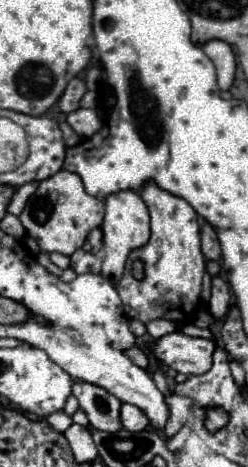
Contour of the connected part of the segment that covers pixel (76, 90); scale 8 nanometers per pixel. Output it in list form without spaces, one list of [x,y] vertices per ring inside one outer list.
[[[73,78],[73,80],[67,84],[61,100],[57,102],[57,108],[59,108],[61,112],[65,112],[65,114],[77,110],[77,108],[79,108],[79,100],[81,100],[81,96],[85,94],[85,90],[87,90],[87,88],[85,88],[85,80],[83,80],[83,78]]]

